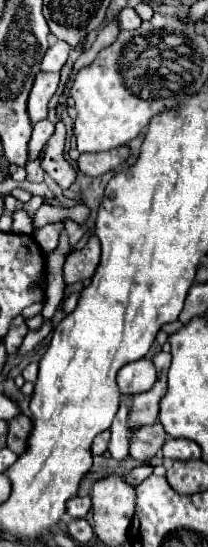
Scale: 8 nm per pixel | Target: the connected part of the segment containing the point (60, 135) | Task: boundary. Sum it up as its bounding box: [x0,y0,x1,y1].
[40,121,76,189]

